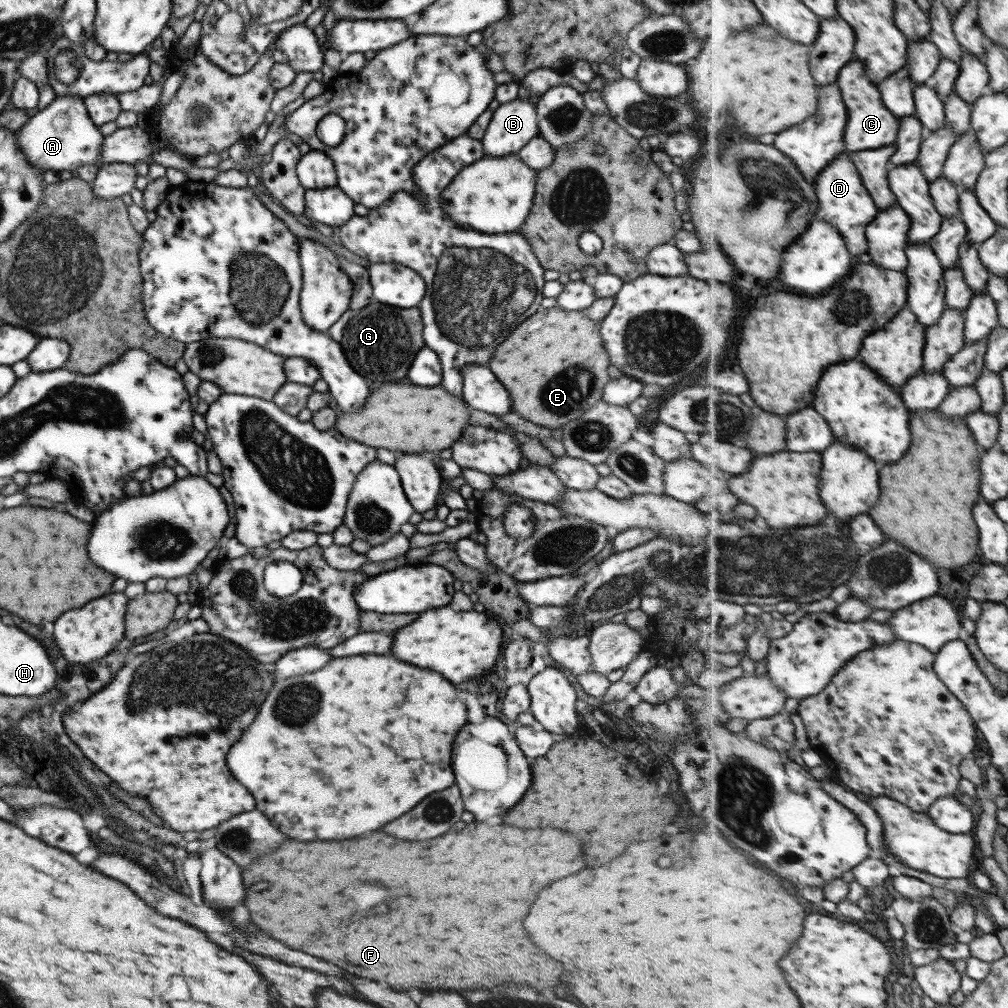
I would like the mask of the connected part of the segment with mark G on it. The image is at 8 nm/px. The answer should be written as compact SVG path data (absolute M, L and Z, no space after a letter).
M375 301L373 304L367 304L356 311L357 314L353 318L349 318L347 326L343 328L341 340L338 342L347 364L350 364L359 376L363 376L369 382L379 382L381 384L381 382L397 382L397 380L405 378L405 372L407 372L413 356L424 347L421 339L422 324L419 309L417 307L389 308L388 305Z

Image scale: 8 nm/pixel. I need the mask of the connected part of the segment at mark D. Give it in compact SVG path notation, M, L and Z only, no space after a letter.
M845 152L843 156L835 158L834 162L823 170L814 187L819 199L819 209L814 219L827 222L838 230L851 254L861 256L868 253L866 229L871 222L875 221L880 210L875 205L874 197L863 184L862 176L855 162L851 160L850 153Z

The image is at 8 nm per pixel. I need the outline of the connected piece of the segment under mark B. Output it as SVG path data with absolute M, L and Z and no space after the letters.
M515 98L492 111L480 142L484 156L514 154L530 138L538 135L537 114L533 99Z

